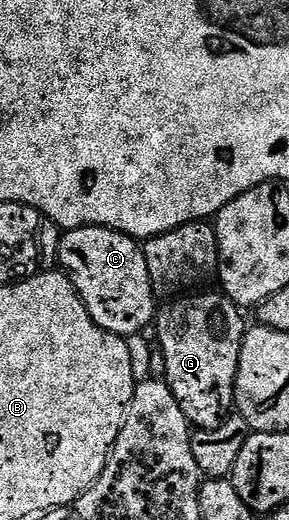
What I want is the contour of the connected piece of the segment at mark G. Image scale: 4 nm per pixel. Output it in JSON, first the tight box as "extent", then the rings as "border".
{"extent":[155,293,247,433],"border":[[[189,293],[184,297],[174,298],[160,308],[155,316],[157,343],[160,355],[165,362],[163,382],[169,386],[168,394],[178,402],[189,425],[201,433],[209,433],[221,423],[225,410],[234,406],[235,377],[239,369],[239,353],[245,340],[247,322],[242,308],[226,299],[224,294],[205,295],[209,293]]]}

